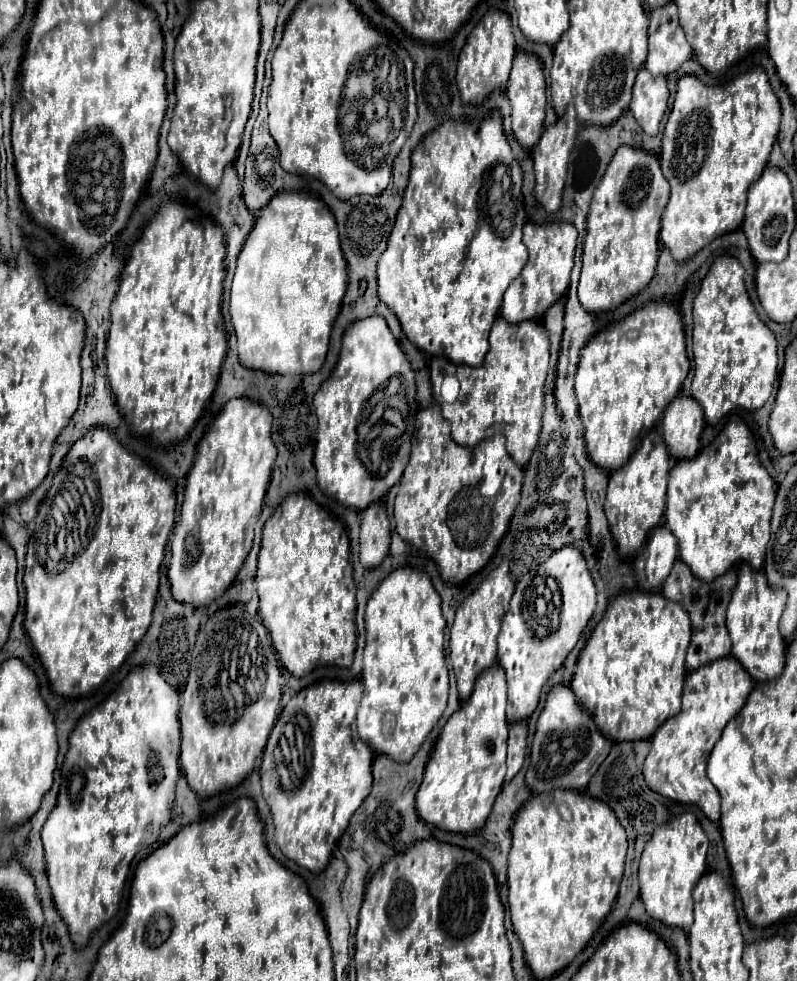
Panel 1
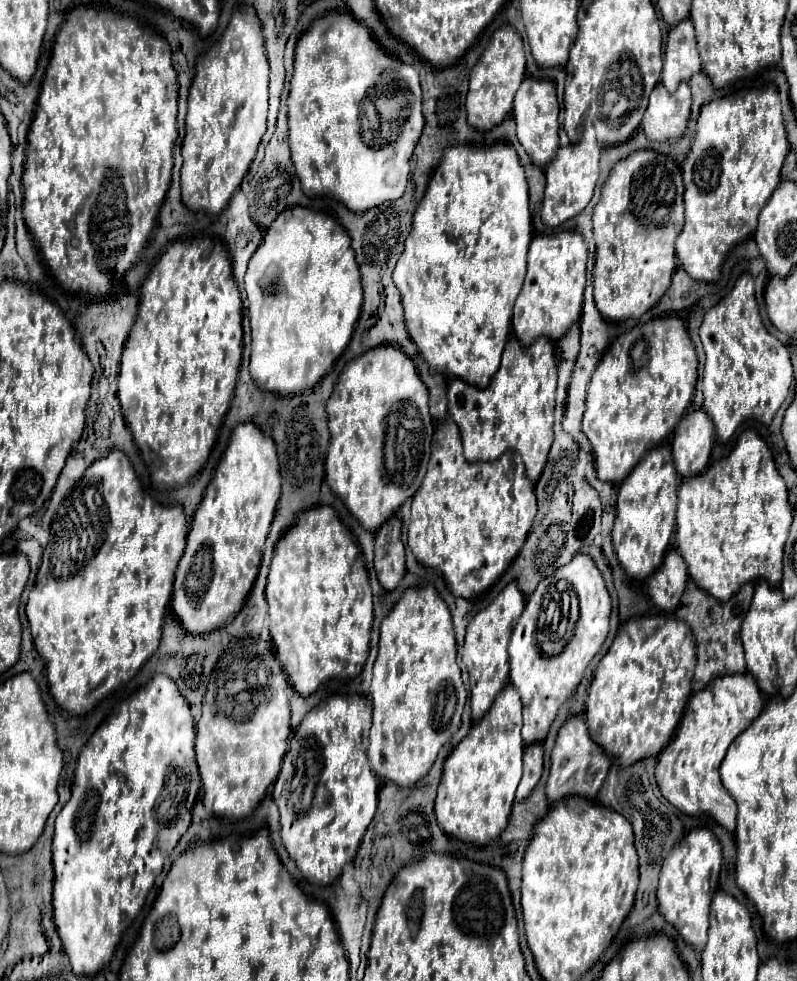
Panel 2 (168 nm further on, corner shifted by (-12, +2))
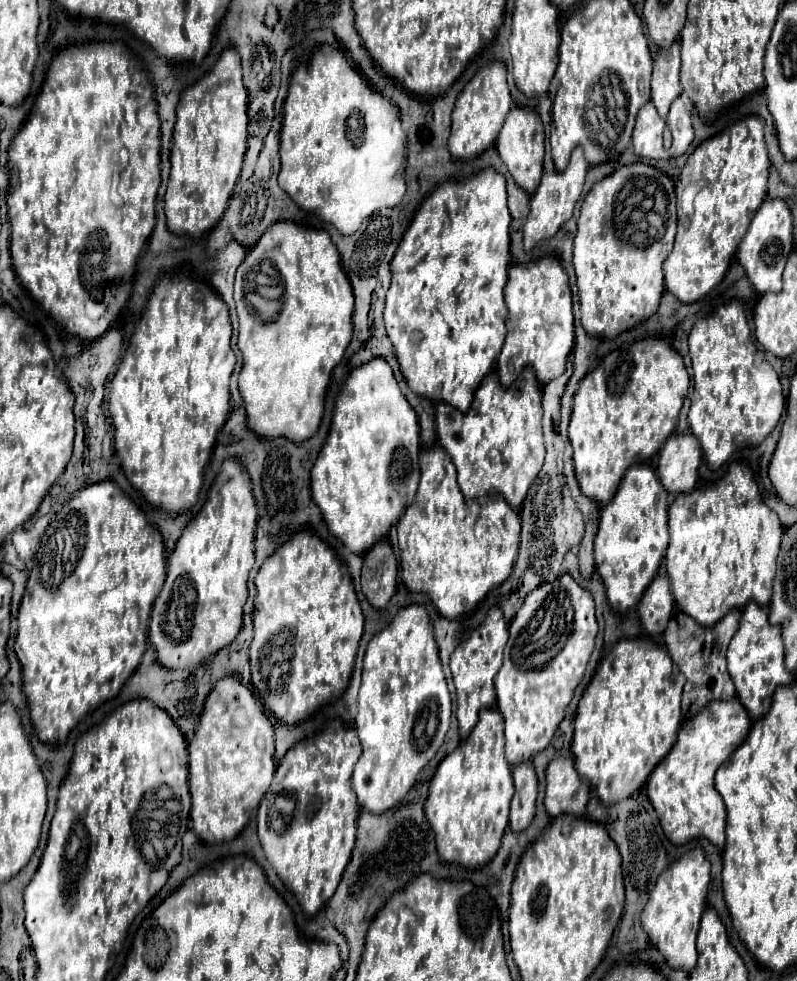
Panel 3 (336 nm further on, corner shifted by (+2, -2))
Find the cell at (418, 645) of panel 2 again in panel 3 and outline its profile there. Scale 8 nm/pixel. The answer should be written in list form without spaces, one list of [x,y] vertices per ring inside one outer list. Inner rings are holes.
[[[412,603],[408,607],[398,609],[390,625],[372,637],[364,655],[362,685],[358,695],[358,715],[354,719],[362,743],[362,755],[352,773],[352,787],[364,811],[382,813],[404,799],[404,795],[416,783],[418,773],[440,749],[444,735],[450,727],[450,717],[452,717],[452,699],[450,691],[446,689],[446,679],[440,667],[434,629],[426,613],[426,607]]]

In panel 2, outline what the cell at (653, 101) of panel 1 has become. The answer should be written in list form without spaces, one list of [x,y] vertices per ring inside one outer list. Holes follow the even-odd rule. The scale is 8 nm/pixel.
[[[658,83],[650,95],[650,103],[642,119],[644,135],[658,143],[668,143],[670,139],[682,137],[688,129],[690,109],[692,95],[686,83],[682,83],[672,95],[662,83]]]

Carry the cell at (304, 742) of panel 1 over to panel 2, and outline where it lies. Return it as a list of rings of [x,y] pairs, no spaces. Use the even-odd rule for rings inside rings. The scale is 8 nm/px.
[[[333,694],[314,707],[290,739],[282,771],[272,789],[272,799],[280,811],[280,837],[288,855],[310,883],[330,885],[338,881],[346,863],[350,863],[362,843],[362,837],[376,813],[378,781],[368,763],[368,731],[372,707],[364,697]]]

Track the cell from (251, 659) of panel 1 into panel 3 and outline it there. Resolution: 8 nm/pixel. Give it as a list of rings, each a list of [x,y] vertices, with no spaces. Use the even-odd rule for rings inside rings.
[[[226,675],[222,681],[214,683],[214,689],[208,693],[204,711],[196,723],[194,737],[188,743],[190,753],[190,795],[192,795],[192,831],[206,843],[222,843],[234,839],[250,819],[250,813],[262,801],[262,795],[268,791],[274,771],[274,719],[262,705],[262,699],[244,683],[238,675]]]

